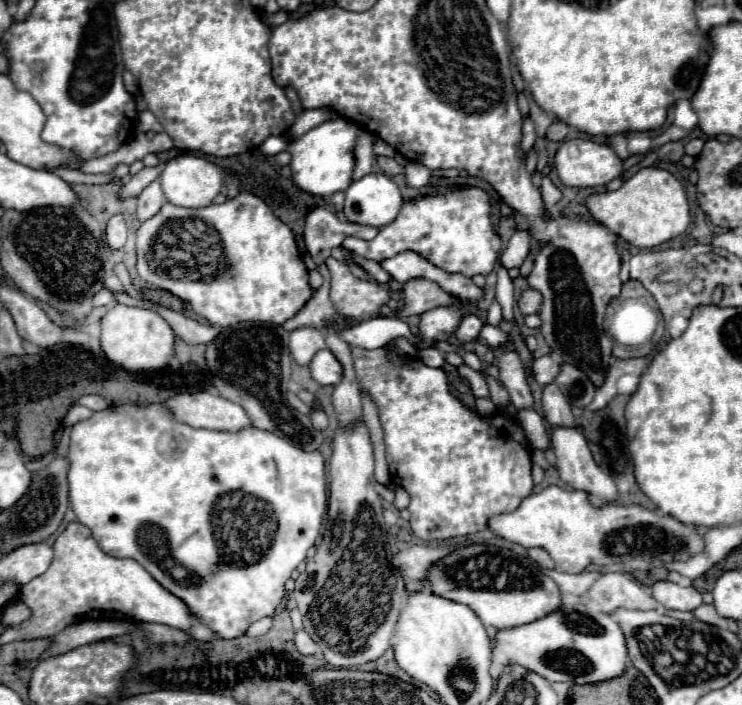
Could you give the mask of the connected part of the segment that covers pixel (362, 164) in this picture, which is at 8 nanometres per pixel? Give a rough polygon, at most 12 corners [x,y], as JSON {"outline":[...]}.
{"outline":[[370,132],[358,136],[354,154],[354,180],[374,170],[374,136]]}

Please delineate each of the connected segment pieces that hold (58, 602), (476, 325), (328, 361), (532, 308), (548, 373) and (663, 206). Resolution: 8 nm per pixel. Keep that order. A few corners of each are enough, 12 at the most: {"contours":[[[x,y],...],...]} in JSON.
{"contours":[[[70,522],[50,568],[20,588],[30,618],[4,632],[52,638],[80,620],[192,626],[136,560]],[[474,314],[464,316],[456,338],[460,342],[476,340],[482,322]],[[318,350],[308,368],[320,384],[338,384],[342,366]],[[528,288],[520,296],[518,306],[524,316],[538,314],[542,294]],[[550,354],[534,360],[536,382],[554,382],[562,362]],[[642,168],[588,210],[638,248],[686,232],[690,204],[662,168]]]}

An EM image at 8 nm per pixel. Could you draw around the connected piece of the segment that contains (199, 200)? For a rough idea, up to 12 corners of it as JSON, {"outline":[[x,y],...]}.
{"outline":[[182,154],[160,184],[174,206],[204,208],[222,190],[222,172]]}

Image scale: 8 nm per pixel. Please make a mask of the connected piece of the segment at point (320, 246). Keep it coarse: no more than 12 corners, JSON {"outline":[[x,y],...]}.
{"outline":[[326,206],[306,212],[304,242],[316,266],[348,234],[378,228],[340,222]]}

